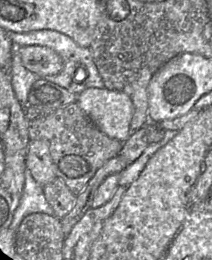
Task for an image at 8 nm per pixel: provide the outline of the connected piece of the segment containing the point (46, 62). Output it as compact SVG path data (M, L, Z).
M23 46L16 48L20 53L23 66L39 77L56 75L62 69L61 57L49 47Z

